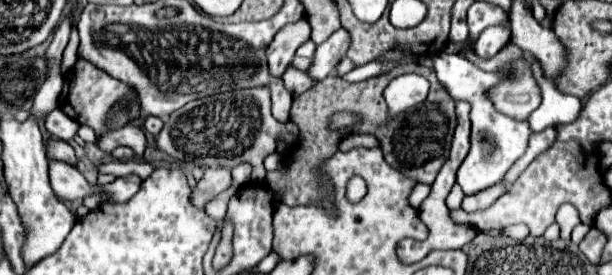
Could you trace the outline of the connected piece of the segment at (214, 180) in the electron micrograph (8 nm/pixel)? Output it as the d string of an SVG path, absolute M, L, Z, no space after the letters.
M206 169L204 177L192 189L190 203L198 209L204 209L206 203L222 191L226 191L226 169Z

